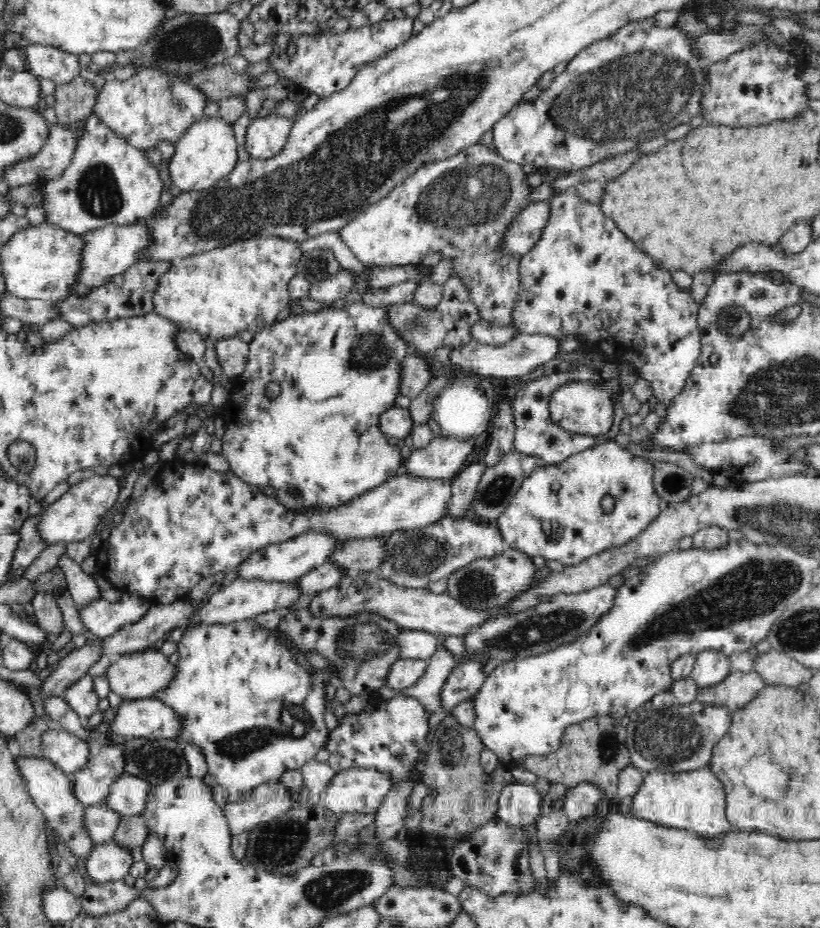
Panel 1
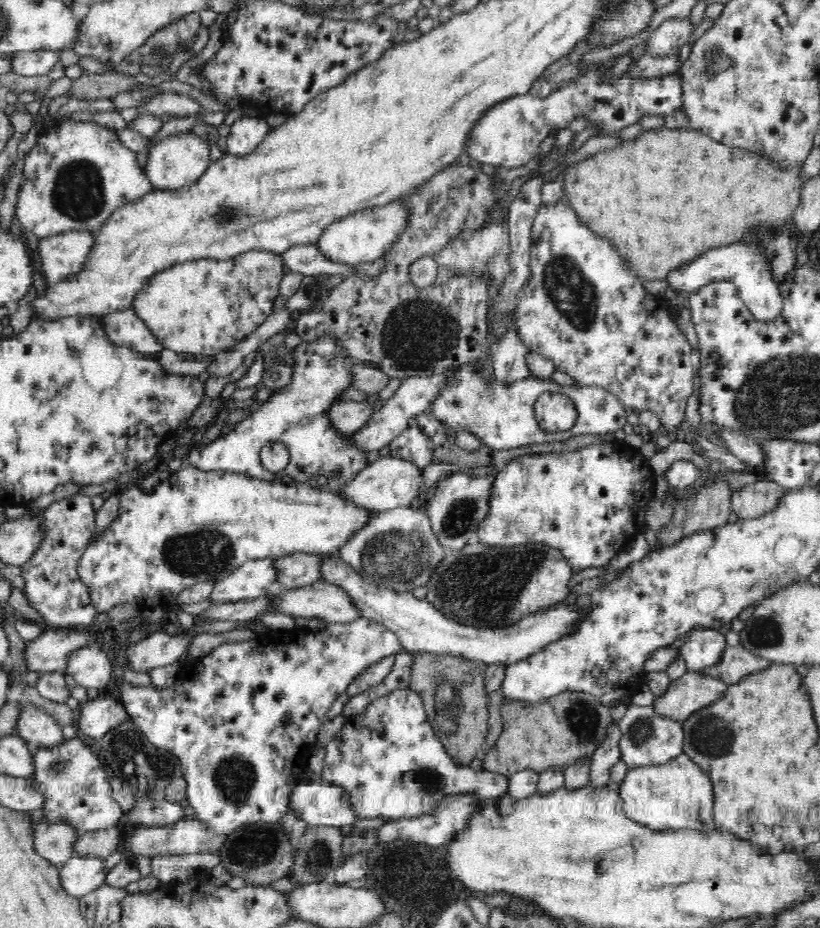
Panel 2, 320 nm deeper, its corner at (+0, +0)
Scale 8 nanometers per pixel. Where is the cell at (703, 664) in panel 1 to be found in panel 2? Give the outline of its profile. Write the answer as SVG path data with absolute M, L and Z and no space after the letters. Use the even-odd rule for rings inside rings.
M693 629L686 633L686 642L681 646L680 654L688 671L702 673L720 664L726 646L724 635L718 629Z

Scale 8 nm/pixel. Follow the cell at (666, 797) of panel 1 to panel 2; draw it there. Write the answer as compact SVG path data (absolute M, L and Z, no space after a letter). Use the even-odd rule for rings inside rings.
M686 754L668 764L629 768L626 778L617 789L623 800L625 816L653 830L694 829L710 831L717 829L714 821L714 789L710 777L702 767L694 763Z

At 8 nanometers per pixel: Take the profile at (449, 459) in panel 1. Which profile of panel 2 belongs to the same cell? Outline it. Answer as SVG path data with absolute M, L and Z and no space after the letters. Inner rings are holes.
M389 454L366 466L352 483L342 488L342 493L346 493L346 497L356 505L364 505L372 510L389 511L393 508L412 506L412 502L420 496L420 488L424 484L424 468L418 467L414 461Z

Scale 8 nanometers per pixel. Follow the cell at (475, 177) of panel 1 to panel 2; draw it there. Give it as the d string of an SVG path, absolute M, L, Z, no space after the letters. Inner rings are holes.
M411 193L402 195L398 200L390 201L389 204L360 210L339 222L330 224L318 240L318 249L335 262L353 266L383 259L384 254L392 250L392 246L403 238L411 226L413 214L407 204L410 196L412 196Z

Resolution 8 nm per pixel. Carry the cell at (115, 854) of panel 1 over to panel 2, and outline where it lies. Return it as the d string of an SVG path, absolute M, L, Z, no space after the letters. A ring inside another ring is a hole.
M74 856L60 866L60 882L66 892L80 898L106 883L109 872L104 857Z

